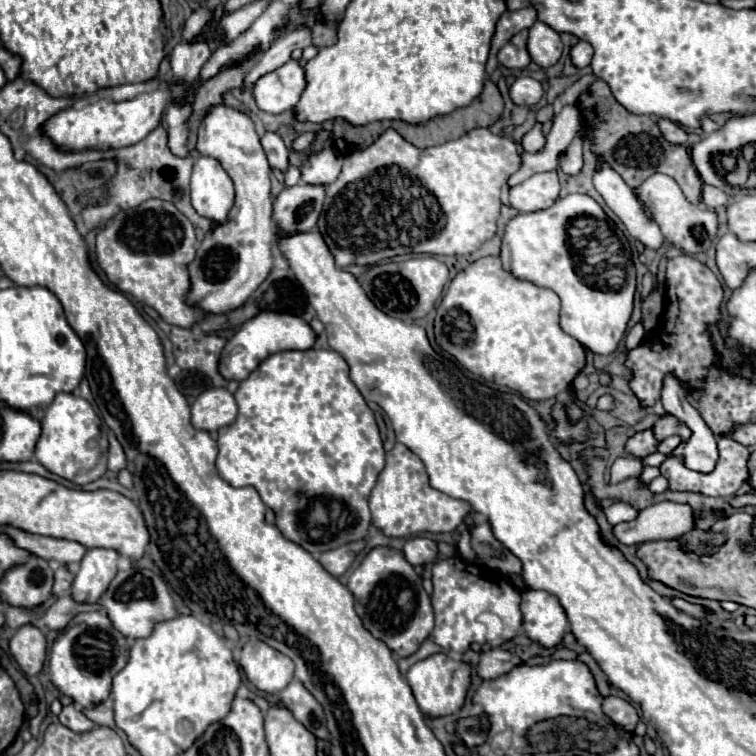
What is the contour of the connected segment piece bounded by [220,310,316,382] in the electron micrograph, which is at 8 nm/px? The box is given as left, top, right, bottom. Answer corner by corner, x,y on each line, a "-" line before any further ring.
262,310
254,318
246,320
240,330
228,340
222,356
220,356
220,374
226,380
244,380
250,372
254,372
260,362
264,362
268,356
282,352
282,350
308,350
314,346
316,332
310,328
310,324
294,314
288,312
274,312
274,310

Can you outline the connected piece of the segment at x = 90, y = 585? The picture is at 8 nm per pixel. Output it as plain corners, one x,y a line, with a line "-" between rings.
90,548
80,562
80,570
72,584
72,596
78,602
98,602
102,592
114,580
118,568
118,552
106,548

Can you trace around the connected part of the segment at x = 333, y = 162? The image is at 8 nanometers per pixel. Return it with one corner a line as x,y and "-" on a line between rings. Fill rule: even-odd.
328,148
316,152
302,166
302,182
314,186
330,186
338,178
340,168
342,168
342,158
336,154
336,150

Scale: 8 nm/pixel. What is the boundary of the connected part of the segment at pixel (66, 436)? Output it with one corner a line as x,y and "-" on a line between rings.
58,394
46,408
42,420
42,436
36,444
36,460
52,474
70,480
72,484
84,486
104,476
108,470
108,438
100,430
100,418
94,408
78,394

